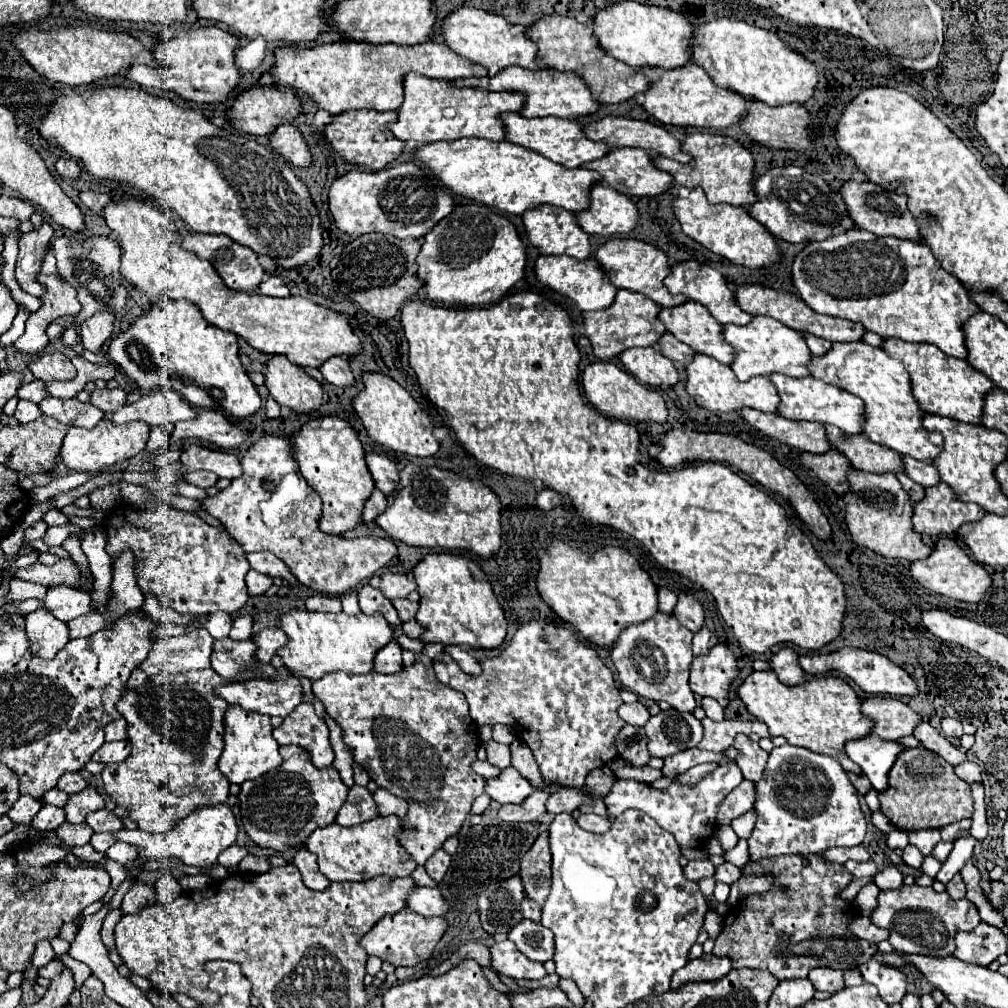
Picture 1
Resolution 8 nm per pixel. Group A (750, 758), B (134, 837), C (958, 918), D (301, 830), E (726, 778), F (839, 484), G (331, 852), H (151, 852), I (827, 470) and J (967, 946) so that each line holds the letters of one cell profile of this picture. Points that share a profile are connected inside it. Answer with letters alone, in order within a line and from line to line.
A
B H
C
D
E
F I
G
J

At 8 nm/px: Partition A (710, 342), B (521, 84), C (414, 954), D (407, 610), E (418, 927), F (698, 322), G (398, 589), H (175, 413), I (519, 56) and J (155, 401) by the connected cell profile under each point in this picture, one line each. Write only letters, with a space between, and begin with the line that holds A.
A F
B
C E
D
G
H J
I

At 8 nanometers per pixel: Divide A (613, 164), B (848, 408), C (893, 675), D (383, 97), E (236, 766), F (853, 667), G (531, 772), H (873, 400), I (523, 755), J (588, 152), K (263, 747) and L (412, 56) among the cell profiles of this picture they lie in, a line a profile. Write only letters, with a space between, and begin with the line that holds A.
A
B
C F
D L
E K
G I
H
J

